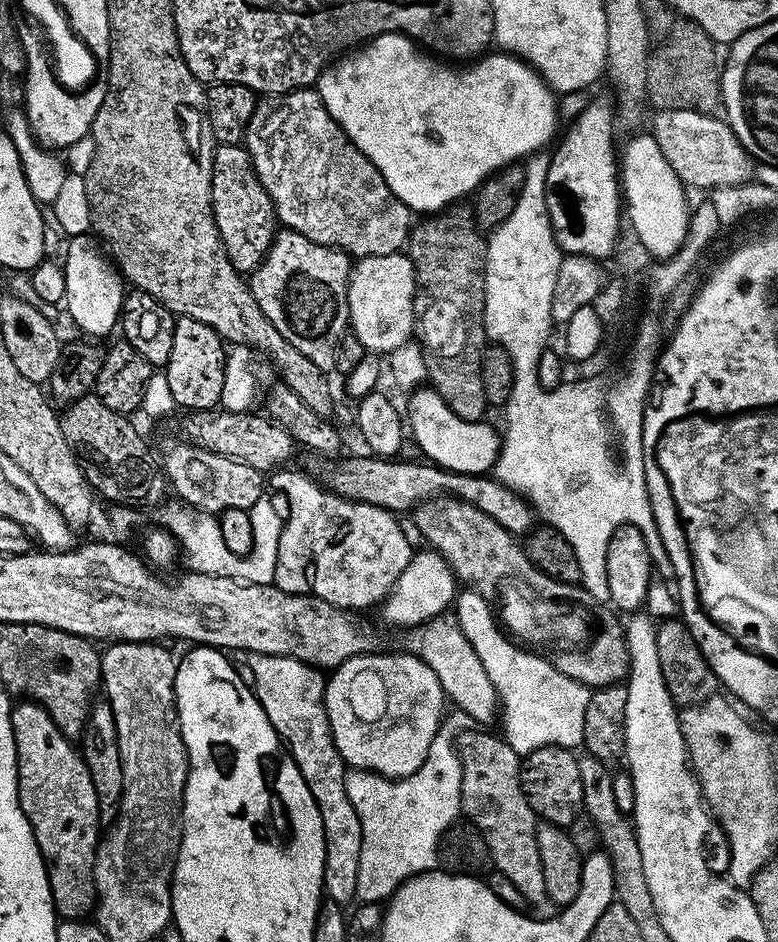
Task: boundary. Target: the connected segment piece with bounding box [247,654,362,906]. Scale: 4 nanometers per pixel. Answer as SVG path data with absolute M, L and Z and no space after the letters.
M252 654L247 660L250 687L256 693L266 718L270 718L270 726L274 726L280 743L298 766L306 786L310 786L310 794L314 794L314 802L322 814L326 846L324 890L327 899L334 900L341 906L348 906L348 903L356 900L358 858L362 852L362 824L346 794L346 765L334 746L332 731L328 726L324 710L325 677L312 665L293 656Z

